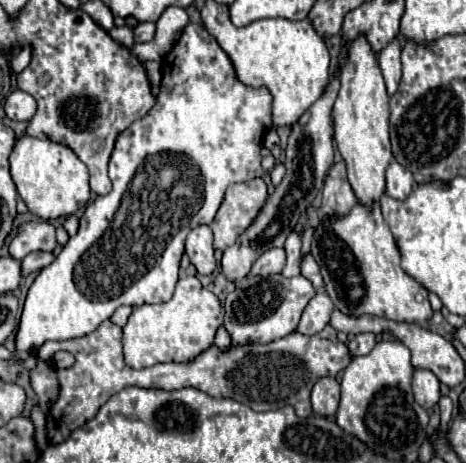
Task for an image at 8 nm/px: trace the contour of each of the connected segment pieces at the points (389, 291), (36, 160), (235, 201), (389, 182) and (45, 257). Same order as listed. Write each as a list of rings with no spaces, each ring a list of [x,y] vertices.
[[[356,203],[352,211],[344,217],[320,217],[320,225],[314,229],[312,257],[320,265],[322,277],[326,281],[328,297],[342,313],[354,317],[370,313],[390,321],[426,323],[430,309],[430,317],[432,317],[432,307],[428,305],[428,291],[400,267],[400,251],[390,233],[390,227],[386,225],[380,213],[380,203],[372,203],[370,207]]]
[[[30,135],[20,137],[10,155],[10,173],[20,199],[28,205],[30,213],[44,221],[56,221],[60,217],[74,215],[90,199],[86,165],[70,147],[50,139],[38,139]]]
[[[260,177],[230,185],[216,213],[216,219],[210,223],[214,233],[214,247],[224,251],[228,245],[232,245],[238,235],[254,221],[266,197],[266,183]]]
[[[392,161],[386,169],[386,193],[394,199],[406,199],[414,187],[412,173],[404,169],[400,163]]]
[[[34,251],[30,255],[26,255],[22,259],[22,273],[28,275],[32,271],[40,271],[44,267],[48,267],[52,261],[54,261],[54,253],[44,253],[44,251]]]

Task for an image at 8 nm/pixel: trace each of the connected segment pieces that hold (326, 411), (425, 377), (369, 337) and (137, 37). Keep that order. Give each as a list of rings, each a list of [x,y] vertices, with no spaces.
[[[322,377],[312,387],[312,409],[316,415],[332,417],[340,401],[340,383],[334,377]]]
[[[414,369],[412,377],[412,389],[414,397],[422,407],[432,407],[440,399],[440,381],[438,377],[428,369]]]
[[[360,333],[360,335],[350,335],[348,339],[348,349],[352,353],[352,357],[358,355],[366,355],[370,353],[370,349],[376,345],[376,335],[374,333]]]
[[[138,23],[134,27],[134,41],[136,43],[144,43],[144,41],[150,41],[156,33],[156,25],[154,23]]]

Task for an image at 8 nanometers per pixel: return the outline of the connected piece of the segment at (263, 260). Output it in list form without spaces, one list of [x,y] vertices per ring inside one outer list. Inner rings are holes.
[[[270,249],[264,255],[260,255],[256,259],[256,263],[252,265],[248,277],[256,277],[256,275],[272,275],[272,273],[280,273],[282,267],[286,263],[286,253],[284,249]]]

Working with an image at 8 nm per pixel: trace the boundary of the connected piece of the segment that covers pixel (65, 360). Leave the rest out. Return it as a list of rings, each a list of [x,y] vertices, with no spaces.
[[[58,351],[54,357],[52,357],[52,363],[56,369],[68,369],[74,365],[74,357],[72,353],[66,353],[66,351]]]

